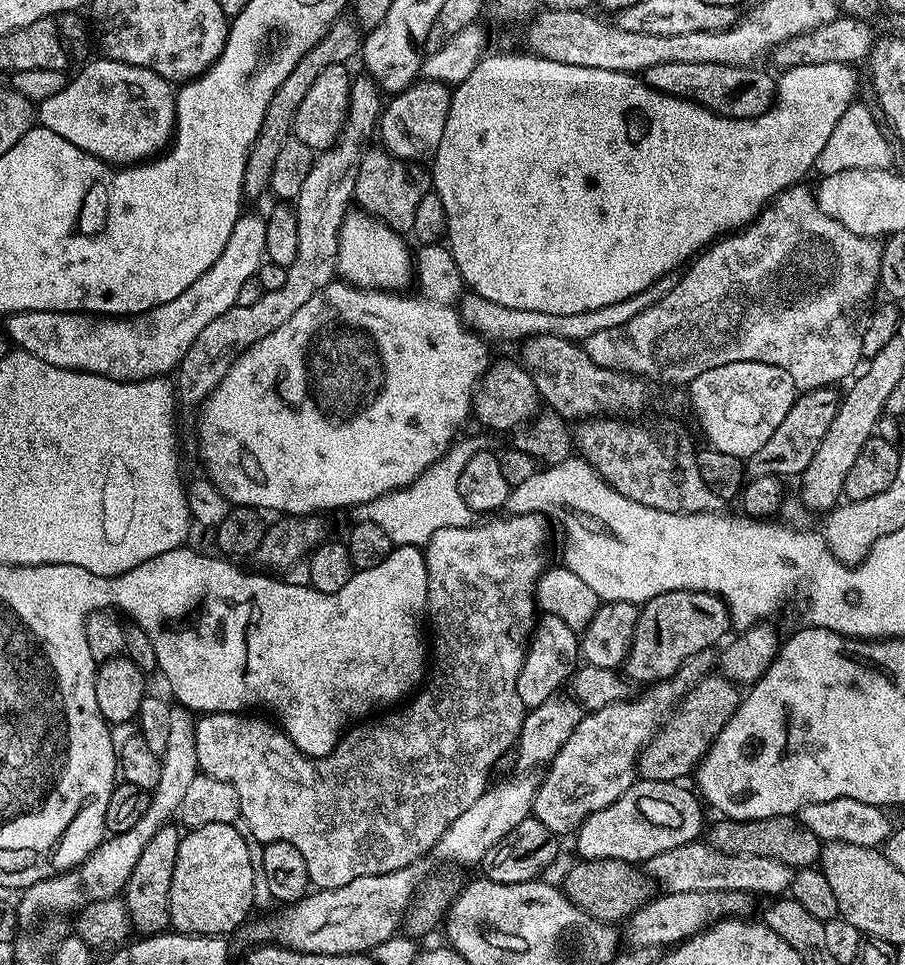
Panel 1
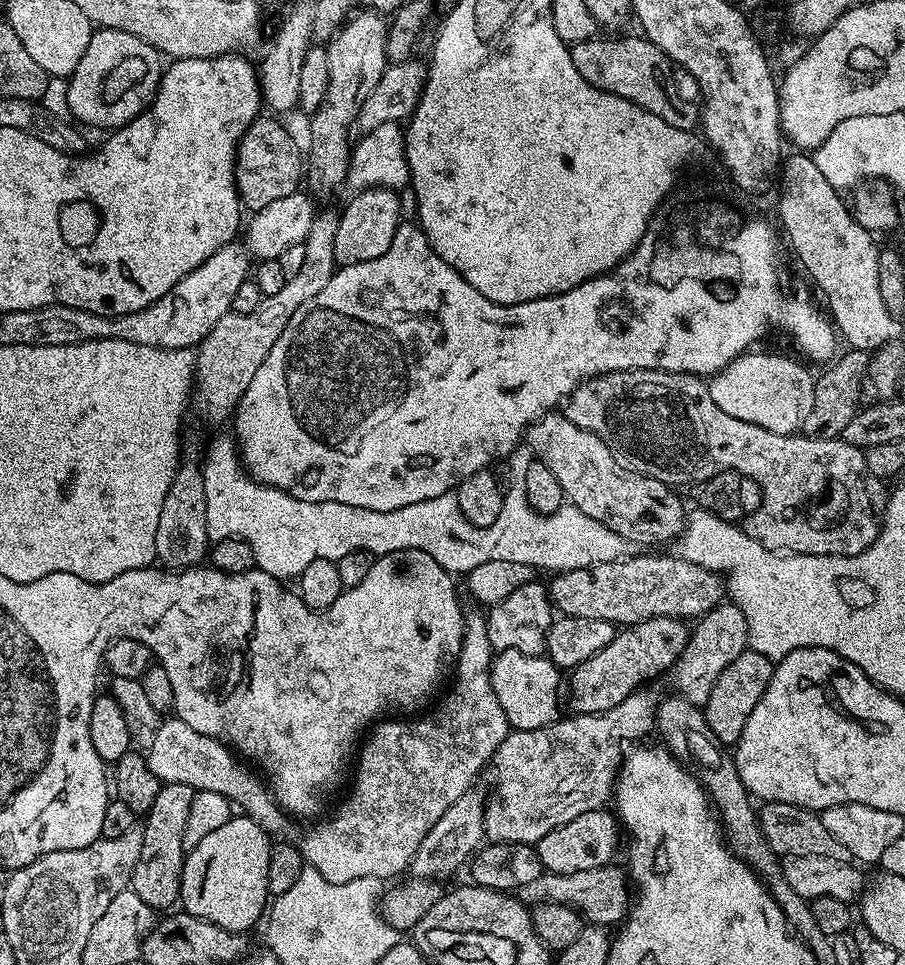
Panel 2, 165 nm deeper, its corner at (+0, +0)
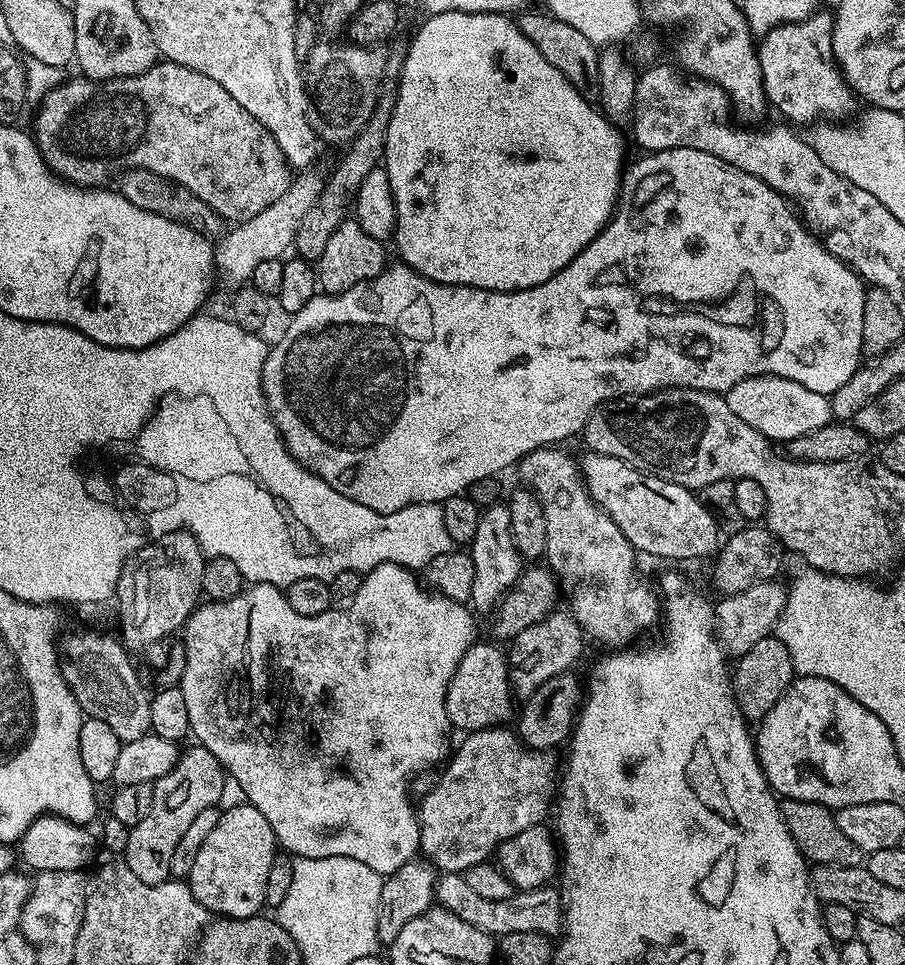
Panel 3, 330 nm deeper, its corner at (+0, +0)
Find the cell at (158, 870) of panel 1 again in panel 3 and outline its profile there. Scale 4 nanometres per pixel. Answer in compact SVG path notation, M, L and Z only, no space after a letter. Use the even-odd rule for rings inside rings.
M185 747L176 765L152 784L152 801L146 818L128 830L126 850L122 854L123 863L147 884L161 884L172 876L170 858L174 858L174 850L182 834L186 834L186 829L194 823L197 814L202 814L202 810L207 808L217 807L224 796L226 773L218 758L214 758L210 750L191 747Z

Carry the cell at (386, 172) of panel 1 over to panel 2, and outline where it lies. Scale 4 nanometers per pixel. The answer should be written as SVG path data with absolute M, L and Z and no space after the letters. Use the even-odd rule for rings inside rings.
M364 188L351 197L352 201L339 213L338 234L334 238L337 265L370 262L392 251L394 234L400 228L400 200L391 188Z

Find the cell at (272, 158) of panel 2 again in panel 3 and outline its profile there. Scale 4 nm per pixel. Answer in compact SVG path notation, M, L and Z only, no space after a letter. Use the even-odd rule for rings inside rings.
M161 59L137 76L123 76L117 80L101 81L90 80L83 74L77 75L77 77L77 80L65 79L52 91L45 93L39 101L40 109L36 112L36 125L30 128L31 135L35 139L46 166L61 180L67 180L70 184L78 184L85 188L99 188L107 185L121 170L141 168L186 186L186 190L198 194L198 198L202 198L202 202L206 202L206 206L214 209L225 222L249 220L262 214L262 210L266 210L266 206L278 202L278 198L282 198L282 194L286 194L286 190L293 182L293 169L282 154L275 138L270 134L270 130L266 130L266 126L262 126L262 122L258 122L258 118L254 118L254 114L250 114L250 110L238 106L238 101L228 91L222 90L222 86L218 86L218 82L214 82L214 78L206 78L206 74L198 74L198 70L190 70L190 66L178 66L174 62Z

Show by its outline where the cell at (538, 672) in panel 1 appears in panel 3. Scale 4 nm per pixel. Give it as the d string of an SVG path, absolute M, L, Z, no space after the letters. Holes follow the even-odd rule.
M507 503L492 504L481 511L478 530L474 530L470 545L470 555L474 564L474 587L470 589L471 607L477 613L484 612L487 608L488 611L495 609L500 599L514 586L522 571L522 561L510 530L510 510Z

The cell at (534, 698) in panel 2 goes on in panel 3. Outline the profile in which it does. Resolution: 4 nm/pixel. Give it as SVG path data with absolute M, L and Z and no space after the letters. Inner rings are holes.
M483 640L476 641L464 651L447 684L445 704L449 723L455 729L458 727L467 733L497 727L511 719L514 712L511 699L513 700L505 651Z

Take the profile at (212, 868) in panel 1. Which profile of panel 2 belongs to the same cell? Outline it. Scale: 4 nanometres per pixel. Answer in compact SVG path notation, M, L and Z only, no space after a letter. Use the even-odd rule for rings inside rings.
M243 814L233 815L226 826L214 830L186 853L179 903L183 911L222 926L222 930L247 933L269 907L268 871L273 841L258 822Z

